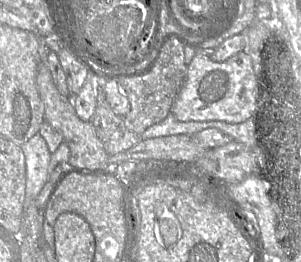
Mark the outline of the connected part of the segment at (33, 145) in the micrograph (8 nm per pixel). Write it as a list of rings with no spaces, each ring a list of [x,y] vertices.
[[[39,132],[21,147],[24,152],[26,164],[25,213],[28,206],[35,201],[43,186],[48,181],[51,152]]]

